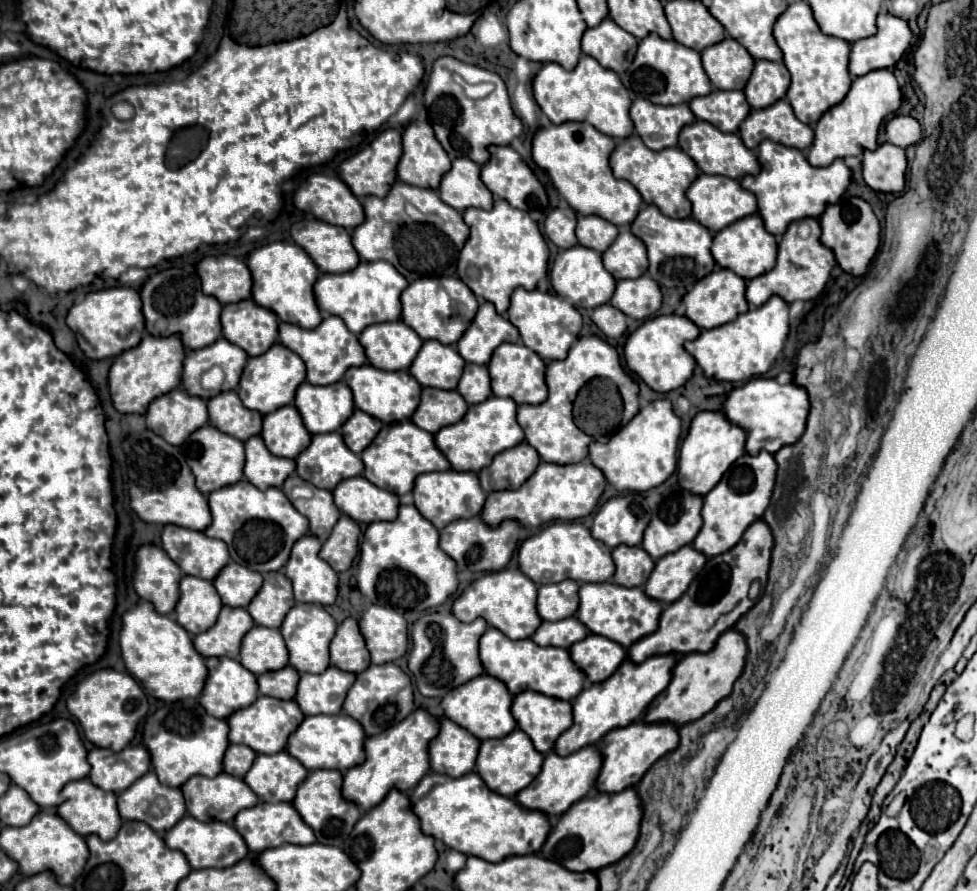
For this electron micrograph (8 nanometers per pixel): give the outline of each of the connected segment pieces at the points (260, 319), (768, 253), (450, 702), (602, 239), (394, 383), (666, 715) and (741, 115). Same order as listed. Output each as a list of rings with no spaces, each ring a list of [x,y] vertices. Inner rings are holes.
[[[253,300],[225,304],[221,312],[223,336],[243,348],[249,356],[261,356],[277,342],[279,318]]]
[[[751,214],[745,216],[733,224],[729,224],[727,228],[723,228],[721,232],[717,232],[717,236],[713,238],[713,246],[711,246],[711,254],[715,258],[715,262],[721,268],[729,268],[735,274],[739,274],[745,280],[757,278],[765,272],[769,272],[775,266],[775,258],[777,258],[777,240],[773,234],[769,234],[763,226],[763,220],[759,214]]]
[[[481,674],[469,682],[453,688],[441,700],[441,708],[449,720],[453,720],[455,724],[465,728],[467,732],[471,732],[479,740],[503,738],[511,730],[515,730],[515,726],[517,726],[515,718],[511,716],[511,694],[509,694],[507,686],[489,674]]]
[[[579,216],[575,234],[581,246],[605,252],[617,236],[617,226],[599,216]]]
[[[363,364],[363,366],[355,366],[349,368],[343,376],[343,382],[353,390],[353,400],[355,400],[355,408],[363,410],[365,414],[391,424],[391,422],[401,422],[401,420],[409,420],[411,414],[415,412],[417,404],[419,404],[419,394],[421,394],[421,384],[405,370],[401,372],[385,372],[379,370],[375,366]]]
[[[731,628],[725,634],[721,634],[721,638],[717,640],[717,646],[713,646],[713,650],[709,650],[709,654],[681,656],[673,668],[669,686],[659,696],[655,696],[655,700],[649,704],[649,708],[643,716],[643,722],[647,722],[647,724],[671,722],[675,726],[683,726],[687,722],[699,720],[709,710],[713,710],[721,698],[731,694],[733,682],[743,672],[745,654],[747,654],[745,638],[737,630]]]
[[[713,90],[707,96],[693,98],[689,108],[695,118],[717,126],[721,132],[737,132],[739,124],[751,112],[751,106],[741,90]]]

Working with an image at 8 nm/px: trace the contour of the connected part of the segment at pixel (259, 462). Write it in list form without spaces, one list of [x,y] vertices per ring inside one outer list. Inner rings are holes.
[[[253,436],[245,442],[245,468],[243,476],[257,486],[259,490],[265,490],[269,486],[281,488],[285,478],[293,474],[295,462],[287,458],[277,458],[273,456],[263,440],[259,436]]]

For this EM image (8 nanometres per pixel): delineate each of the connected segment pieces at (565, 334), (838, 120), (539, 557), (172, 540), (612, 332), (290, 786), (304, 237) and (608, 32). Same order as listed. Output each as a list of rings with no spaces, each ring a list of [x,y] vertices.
[[[517,288],[511,294],[511,306],[505,316],[509,322],[513,322],[513,326],[517,326],[521,342],[543,360],[563,360],[583,326],[581,314],[575,310],[573,304],[557,294],[543,294],[539,290]]]
[[[873,70],[861,78],[853,78],[845,100],[829,108],[815,128],[815,140],[807,150],[807,160],[811,166],[829,166],[837,158],[859,156],[863,150],[877,148],[877,132],[887,114],[901,106],[903,94],[897,78],[891,70]]]
[[[555,521],[539,534],[527,538],[519,546],[519,568],[531,578],[537,586],[575,580],[575,582],[607,582],[615,572],[615,564],[611,558],[611,548],[603,542],[597,542],[589,528],[580,521]]]
[[[167,524],[163,528],[161,546],[183,570],[183,574],[205,580],[213,580],[229,562],[229,550],[225,542],[175,524]]]
[[[611,304],[597,306],[591,314],[591,320],[597,324],[597,328],[607,336],[607,338],[619,338],[625,332],[625,320],[627,316],[613,308]]]
[[[283,750],[271,756],[257,754],[243,780],[263,802],[291,802],[305,776],[305,766]]]
[[[303,220],[291,226],[291,238],[311,256],[321,272],[341,274],[345,270],[353,270],[359,262],[345,228],[331,226],[321,220]]]
[[[605,18],[599,26],[585,30],[581,50],[593,56],[603,68],[623,74],[635,56],[637,38],[619,28],[611,18]]]

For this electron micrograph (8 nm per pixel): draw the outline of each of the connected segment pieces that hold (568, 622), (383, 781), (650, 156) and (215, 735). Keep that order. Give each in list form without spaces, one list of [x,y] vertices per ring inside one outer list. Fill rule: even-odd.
[[[565,618],[557,622],[541,622],[531,640],[539,646],[559,646],[569,648],[571,644],[583,640],[587,636],[587,628],[575,618]]]
[[[419,708],[397,726],[365,740],[365,762],[349,768],[343,776],[343,794],[347,802],[357,802],[361,810],[371,810],[385,800],[389,790],[413,790],[423,774],[429,772],[427,744],[437,736],[439,722],[427,710]]]
[[[637,134],[617,142],[615,150],[611,152],[609,158],[611,170],[615,178],[623,178],[631,182],[637,192],[643,196],[647,204],[655,204],[665,216],[669,218],[689,218],[691,216],[691,202],[685,196],[685,190],[689,184],[697,178],[697,166],[695,162],[677,146],[673,148],[663,148],[659,152],[649,150]]]
[[[193,698],[169,702],[155,710],[143,724],[143,744],[151,754],[153,770],[161,784],[179,788],[185,784],[191,776],[203,774],[203,776],[217,776],[221,772],[221,760],[229,746],[227,740],[229,726],[225,720],[213,718],[205,712],[205,708]]]

